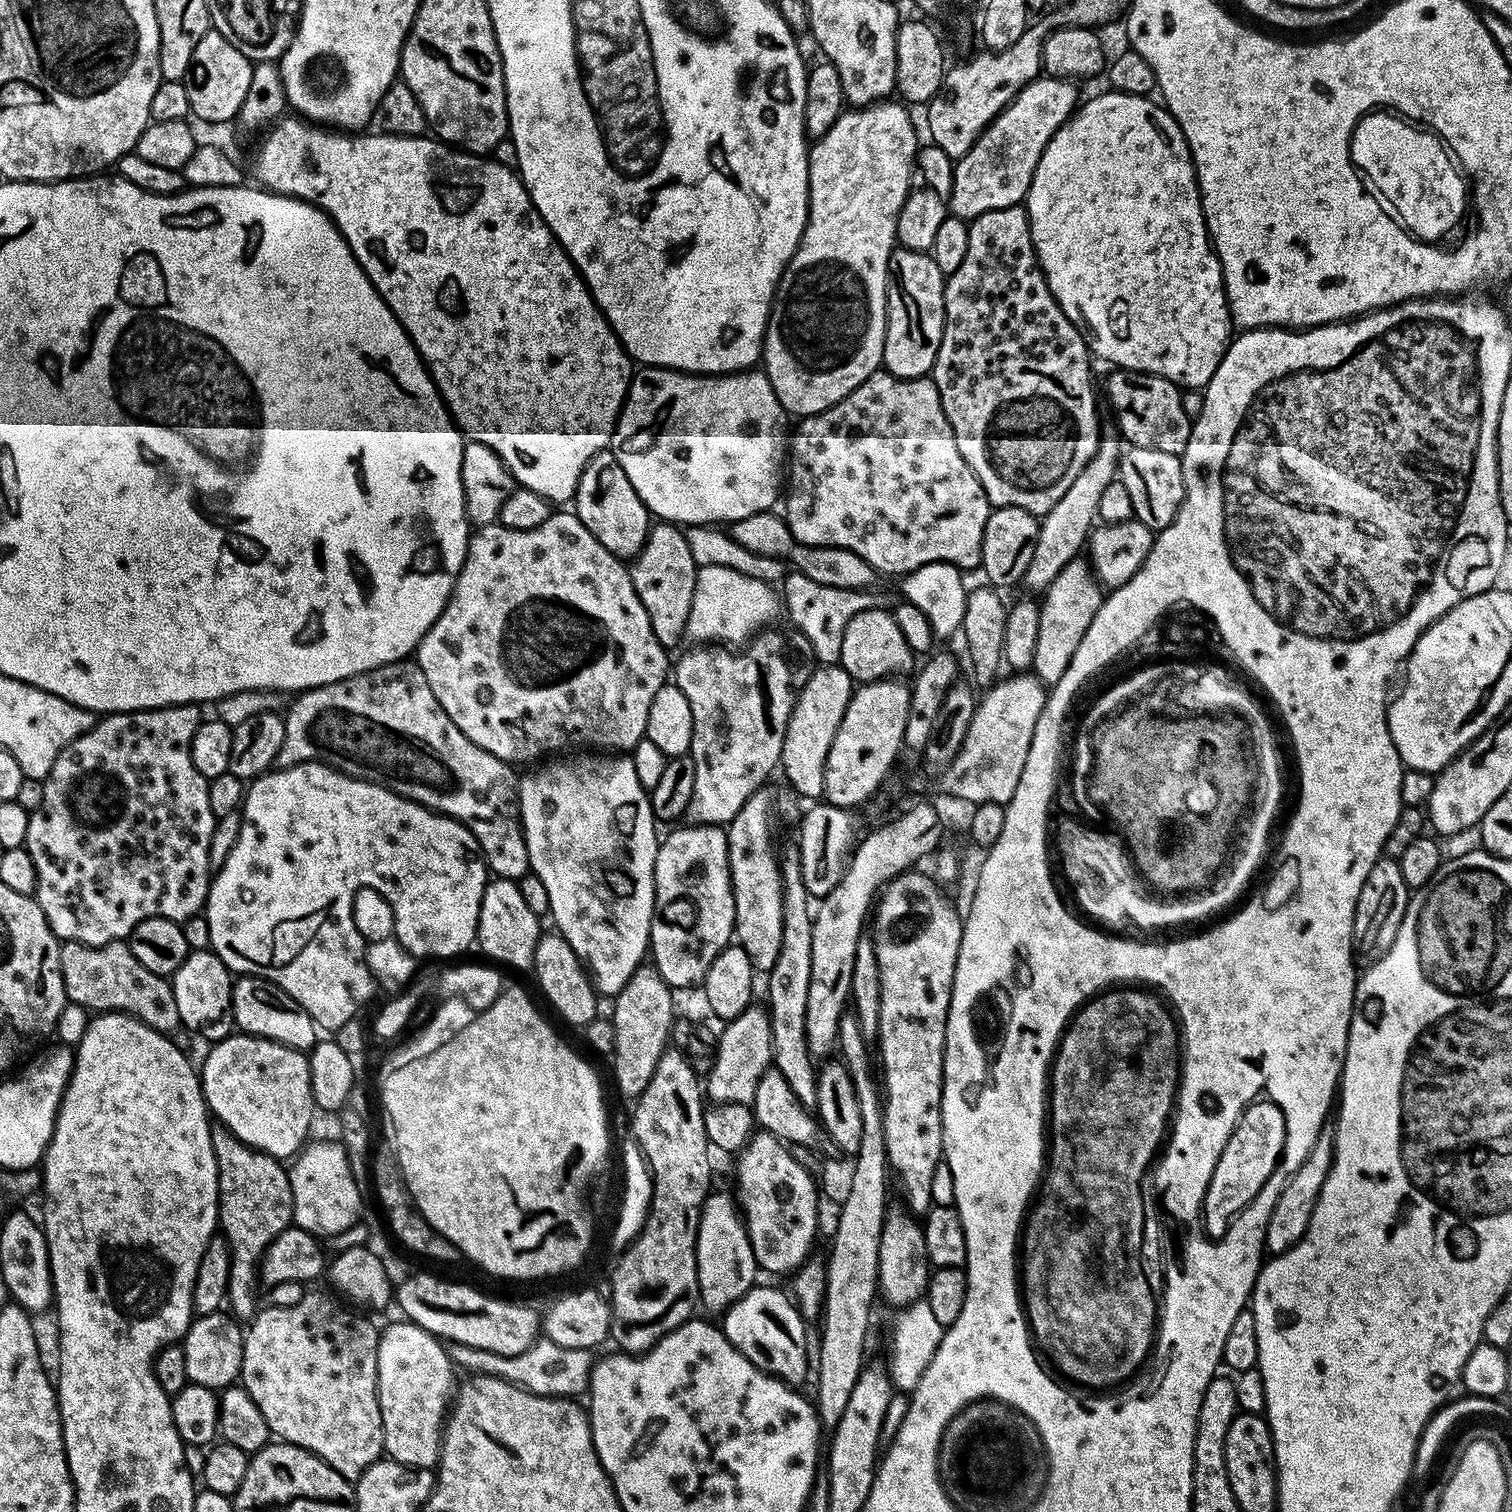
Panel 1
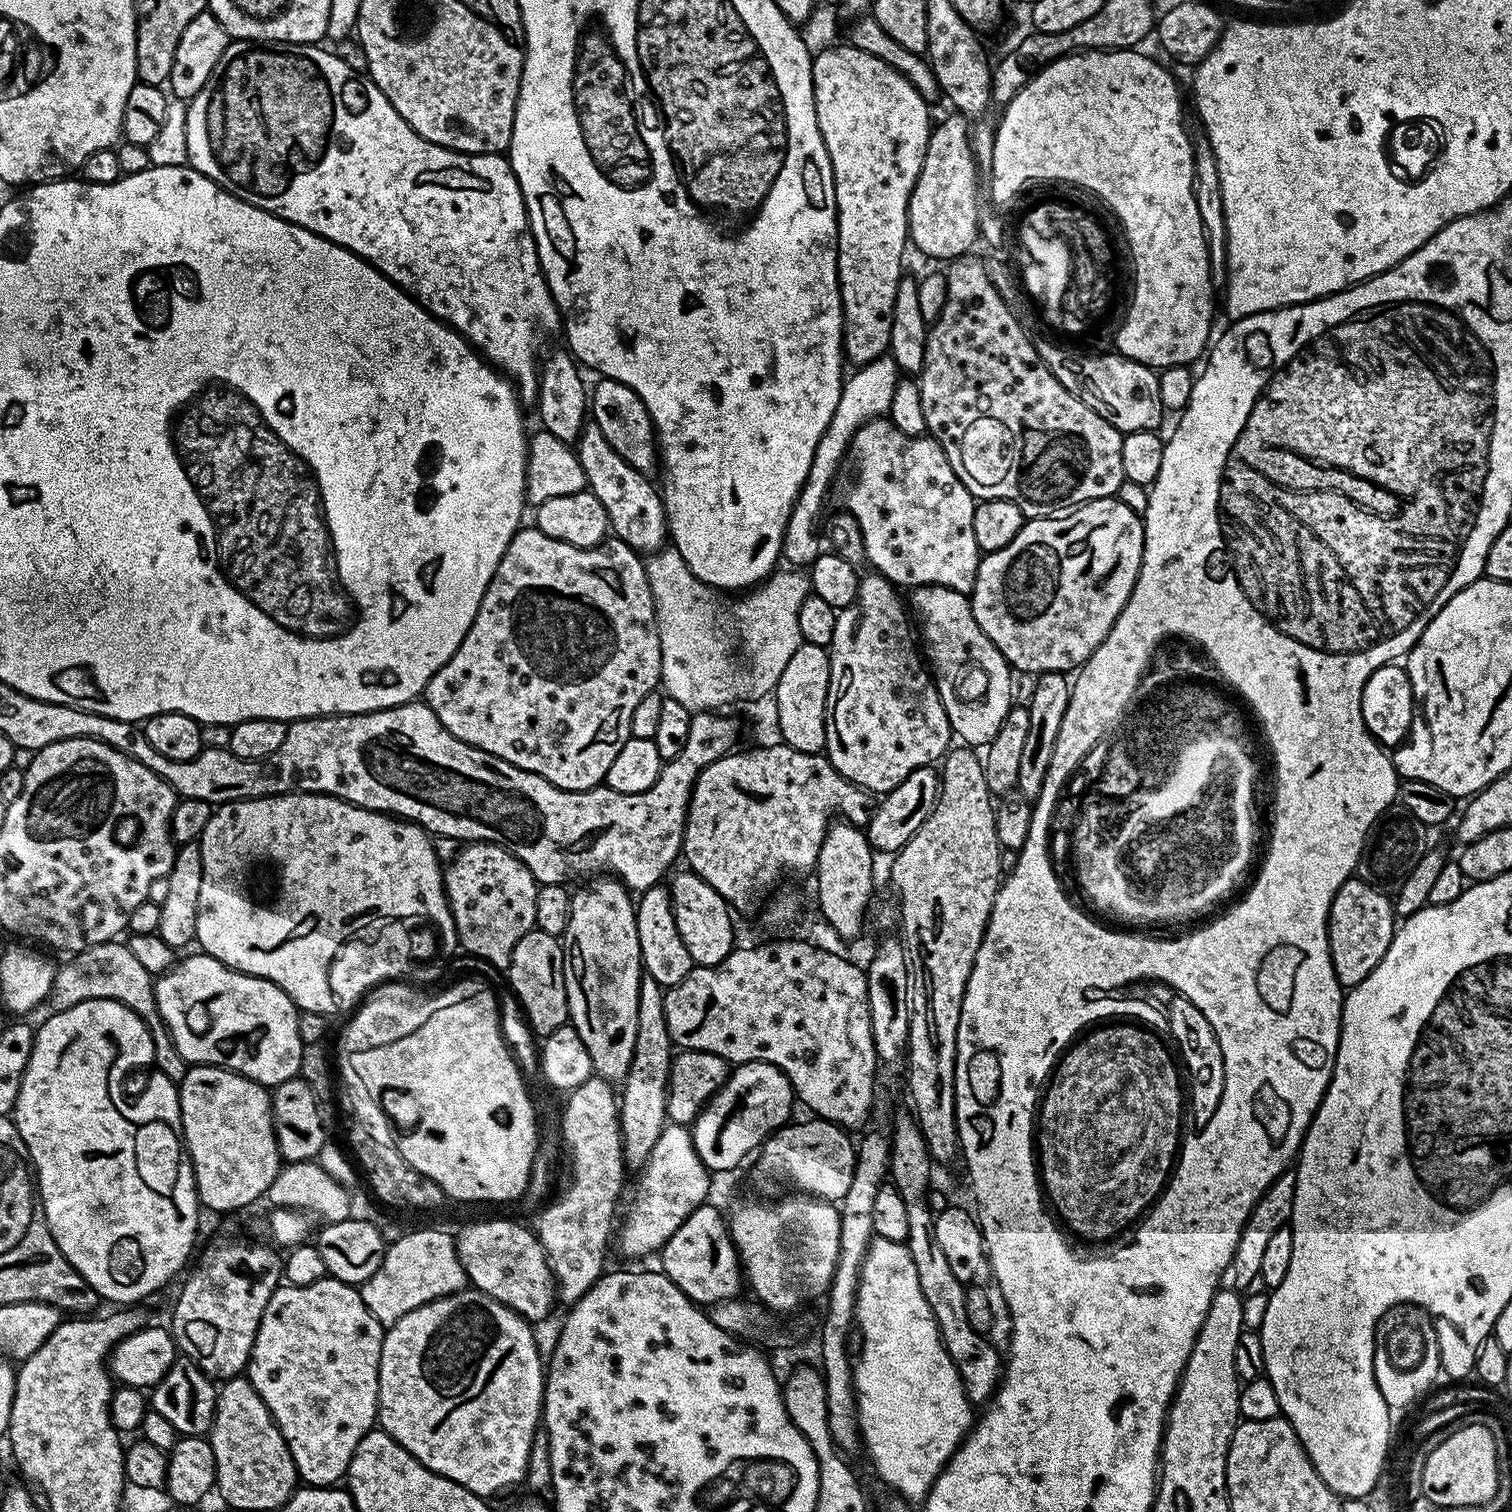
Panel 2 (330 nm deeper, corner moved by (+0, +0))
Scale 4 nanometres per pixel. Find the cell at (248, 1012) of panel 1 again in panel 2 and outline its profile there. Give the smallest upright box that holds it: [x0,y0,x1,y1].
[155,954,304,1086]

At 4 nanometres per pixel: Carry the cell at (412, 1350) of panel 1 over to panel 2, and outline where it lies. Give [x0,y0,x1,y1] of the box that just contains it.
[379,1286,546,1498]

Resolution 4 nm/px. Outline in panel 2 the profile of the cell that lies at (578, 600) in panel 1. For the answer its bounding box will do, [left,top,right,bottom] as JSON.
[423,526,660,792]

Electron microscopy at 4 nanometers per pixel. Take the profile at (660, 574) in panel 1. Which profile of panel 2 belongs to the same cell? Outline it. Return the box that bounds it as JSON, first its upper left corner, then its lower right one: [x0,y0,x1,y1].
[575,423,668,554]

